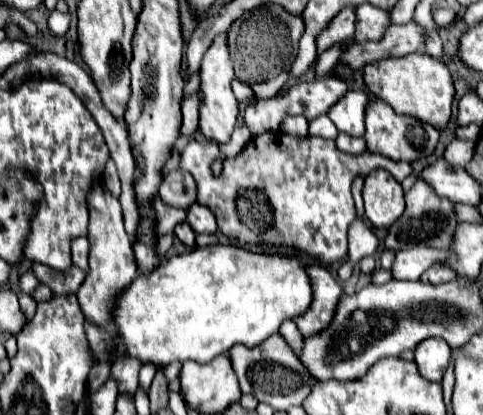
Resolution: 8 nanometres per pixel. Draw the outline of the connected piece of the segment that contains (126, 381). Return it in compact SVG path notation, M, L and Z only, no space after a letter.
M127 359L127 361L117 361L111 369L111 375L119 383L119 393L129 393L135 395L135 389L139 385L139 369L141 363L137 359Z

